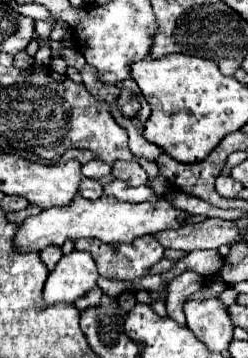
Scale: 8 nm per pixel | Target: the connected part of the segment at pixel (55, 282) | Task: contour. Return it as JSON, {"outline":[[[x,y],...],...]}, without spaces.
{"outline":[[[73,249],[69,255],[63,255],[59,259],[59,263],[55,265],[55,269],[49,273],[49,277],[45,281],[45,289],[43,289],[43,299],[47,305],[73,303],[75,299],[79,299],[81,295],[85,295],[89,289],[93,289],[97,285],[97,277],[99,277],[99,273],[97,273],[93,257],[89,253]]]}

